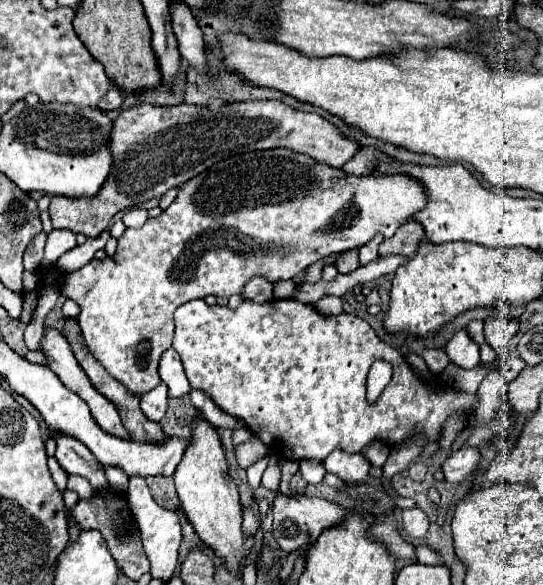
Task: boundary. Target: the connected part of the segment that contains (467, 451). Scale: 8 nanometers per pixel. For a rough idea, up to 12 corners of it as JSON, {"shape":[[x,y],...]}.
{"shape":[[454,451],[442,463],[448,483],[478,473],[480,451]]}

